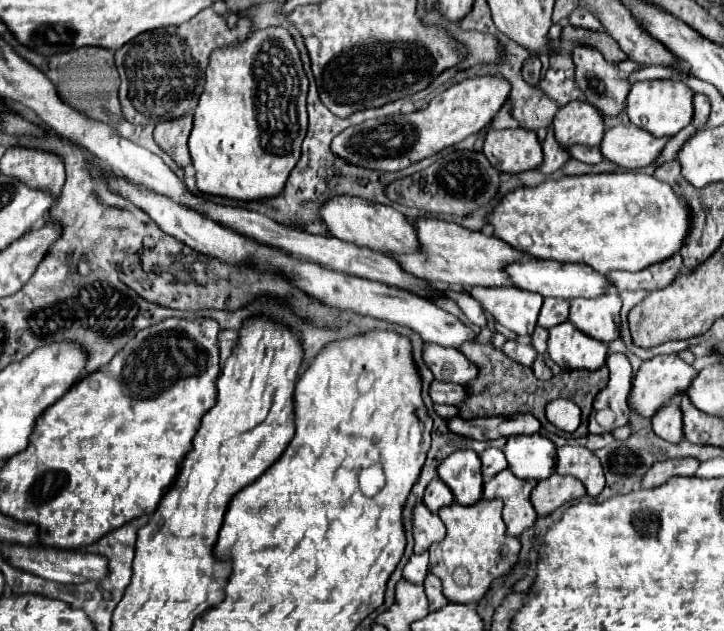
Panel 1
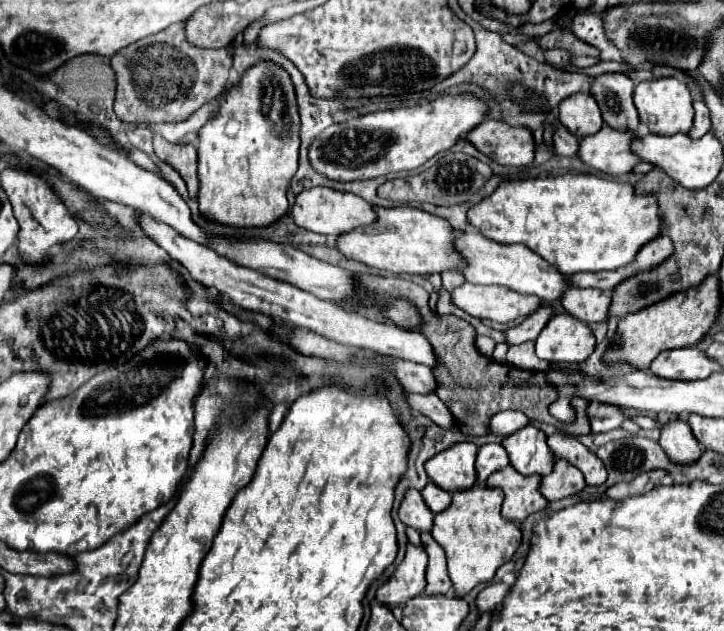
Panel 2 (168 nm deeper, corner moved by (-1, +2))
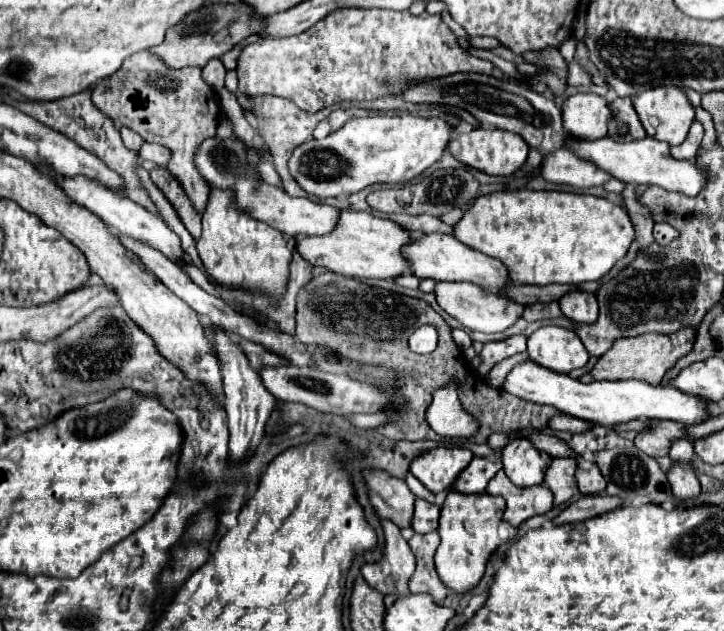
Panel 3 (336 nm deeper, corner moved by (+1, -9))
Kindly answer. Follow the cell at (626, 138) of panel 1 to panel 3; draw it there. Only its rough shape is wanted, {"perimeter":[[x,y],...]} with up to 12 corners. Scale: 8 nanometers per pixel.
{"perimeter":[[569,147],[543,157],[545,181],[577,189],[611,179]]}

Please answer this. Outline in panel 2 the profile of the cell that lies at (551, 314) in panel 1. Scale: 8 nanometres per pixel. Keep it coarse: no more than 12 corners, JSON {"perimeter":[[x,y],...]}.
{"perimeter":[[539,308],[531,318],[505,332],[505,344],[535,340],[551,316]]}

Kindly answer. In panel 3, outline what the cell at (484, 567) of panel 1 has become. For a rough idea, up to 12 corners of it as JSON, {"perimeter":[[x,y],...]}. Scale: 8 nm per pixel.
{"perimeter":[[451,491],[435,567],[469,593],[505,543],[505,499]]}

